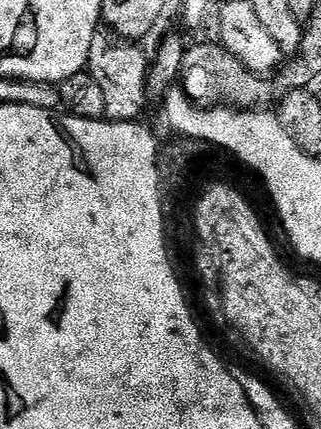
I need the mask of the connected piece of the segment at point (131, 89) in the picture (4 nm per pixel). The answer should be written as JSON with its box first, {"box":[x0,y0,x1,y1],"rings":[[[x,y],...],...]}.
{"box":[86,31,149,121],"rings":[[[110,31],[95,34],[93,47],[89,47],[86,72],[101,86],[105,94],[106,120],[139,121],[143,108],[147,105],[147,79],[149,76],[149,57],[139,50],[138,44],[123,40]]]}

